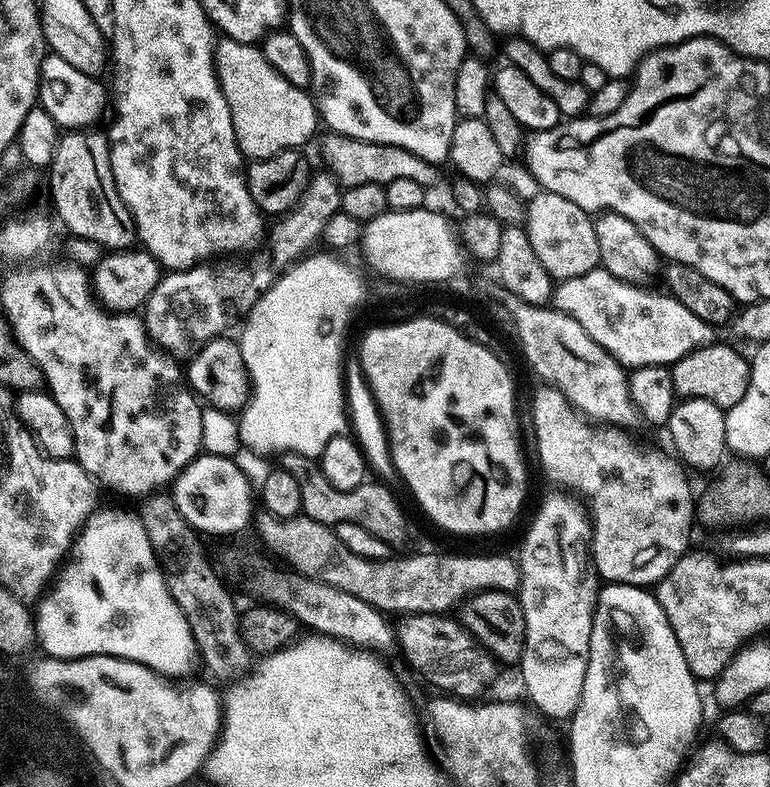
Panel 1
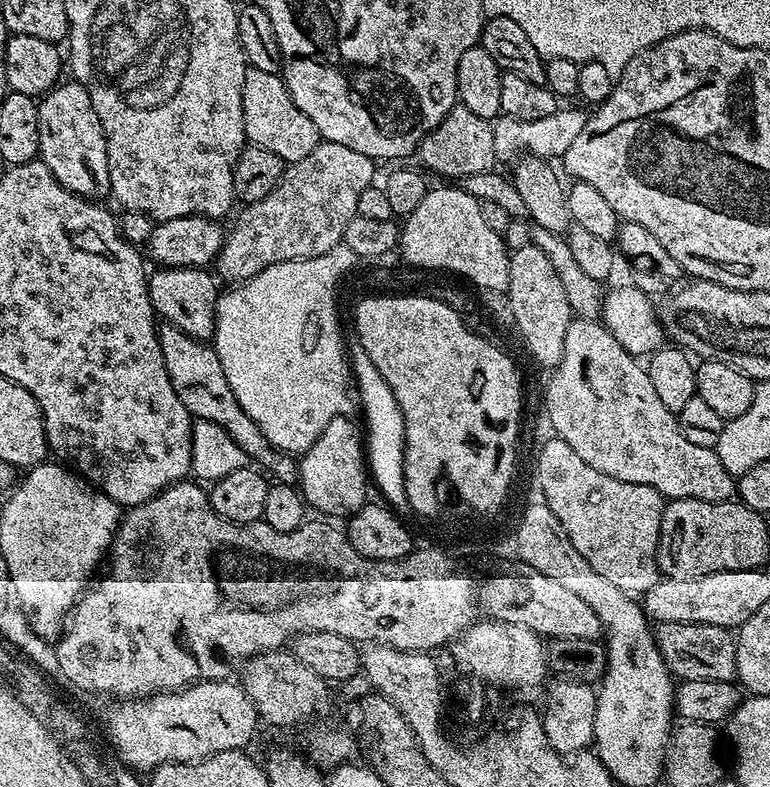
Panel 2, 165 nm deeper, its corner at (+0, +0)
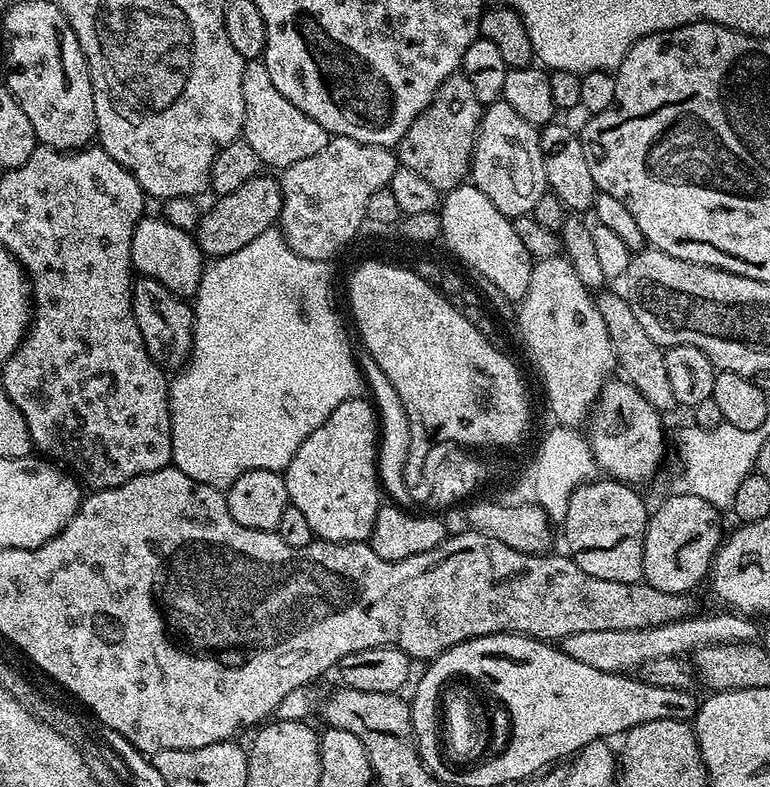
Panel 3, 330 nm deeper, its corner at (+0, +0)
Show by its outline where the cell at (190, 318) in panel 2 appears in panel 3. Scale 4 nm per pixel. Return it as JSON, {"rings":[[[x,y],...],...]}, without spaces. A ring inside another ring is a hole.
{"rings":[[[145,214],[134,226],[130,254],[133,269],[140,276],[149,276],[162,282],[162,286],[166,286],[166,290],[170,290],[176,296],[195,297],[206,267],[206,257],[193,233],[178,230],[178,226],[170,226],[170,222],[166,222],[163,215]]]}

